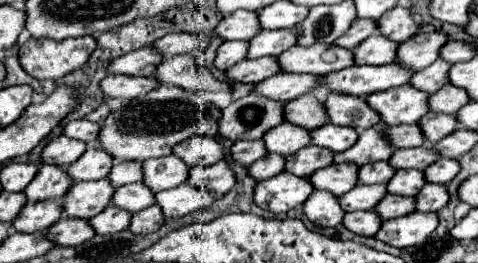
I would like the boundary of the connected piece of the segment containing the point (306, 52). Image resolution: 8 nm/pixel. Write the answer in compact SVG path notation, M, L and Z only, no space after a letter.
M294 45L288 53L278 57L282 71L288 73L334 73L354 65L352 49L344 49L338 45Z

